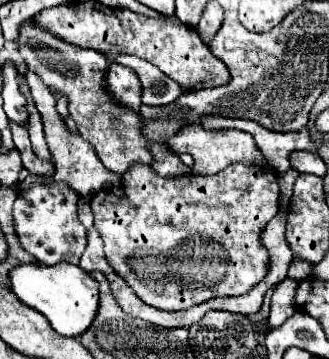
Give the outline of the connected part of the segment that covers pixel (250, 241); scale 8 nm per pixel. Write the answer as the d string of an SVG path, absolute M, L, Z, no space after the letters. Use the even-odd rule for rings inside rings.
M135 164L123 174L123 198L115 198L109 190L99 190L93 200L91 200L91 210L95 216L95 228L105 244L105 258L111 264L111 268L127 282L127 286L143 300L147 306L167 310L167 312L179 312L199 305L213 297L223 298L223 296L241 296L247 294L257 282L263 280L265 270L267 270L267 250L261 244L259 234L263 232L263 226L279 212L279 186L275 182L277 172L272 167L261 168L259 166L227 166L215 176L179 176L179 178L159 178L149 166Z

